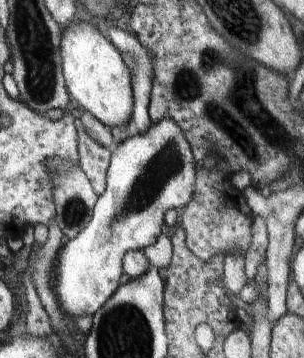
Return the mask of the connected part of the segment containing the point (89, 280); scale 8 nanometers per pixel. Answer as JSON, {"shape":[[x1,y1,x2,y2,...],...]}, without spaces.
{"shape":[[165,119,153,127,149,127,143,135,133,133,127,141,119,143,117,149,111,153,111,161,107,167,107,187,97,197,97,203,93,207,93,215,89,225,71,241,67,241,61,251,57,253,55,263,55,279,53,279,53,293,57,297,59,307,67,317,93,317,105,301,117,291,123,257,129,251,141,251,145,247,151,247,157,237,161,237,161,225,163,225,163,213,167,209,185,207,193,201,195,193,195,159,191,153,191,145,181,135,179,127]]}

